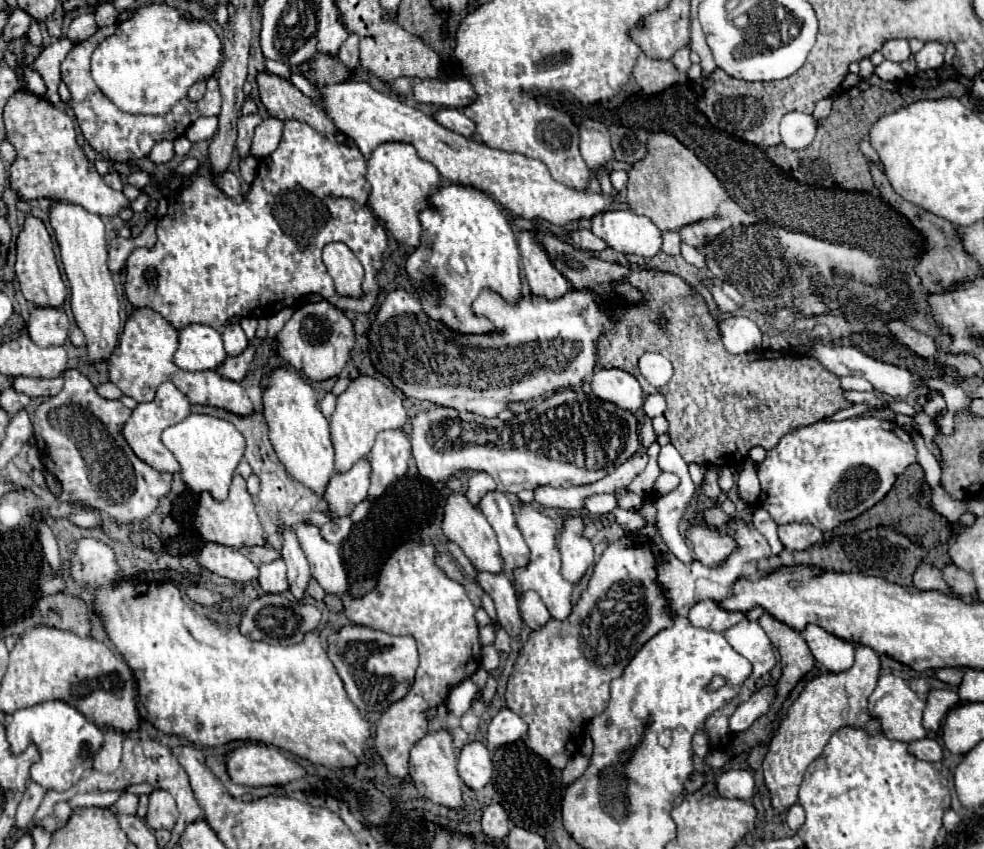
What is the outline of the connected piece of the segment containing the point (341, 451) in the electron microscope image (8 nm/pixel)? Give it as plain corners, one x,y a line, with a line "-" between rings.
372,376
354,378
350,382
350,386
338,396
336,410
330,418
332,444
334,444
334,452
336,452
336,470
346,472
362,456
368,456
378,432
402,428
404,424
406,424
406,408
394,388
386,386
384,382
380,382

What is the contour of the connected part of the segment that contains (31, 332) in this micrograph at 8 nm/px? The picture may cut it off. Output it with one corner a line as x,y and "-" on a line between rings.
36,306
28,318
28,336
38,346
62,346
68,336
68,316
62,308

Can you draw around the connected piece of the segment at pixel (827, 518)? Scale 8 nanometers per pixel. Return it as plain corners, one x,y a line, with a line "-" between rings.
874,416
868,418
848,418
842,422
822,420
812,426
800,426
780,438
780,442
766,452
764,462
758,464
758,478
762,492
758,498
760,508
764,508
776,524
812,524
822,532
836,528
838,524
852,520
880,502
896,478
916,462
916,448
908,432
898,424
880,420

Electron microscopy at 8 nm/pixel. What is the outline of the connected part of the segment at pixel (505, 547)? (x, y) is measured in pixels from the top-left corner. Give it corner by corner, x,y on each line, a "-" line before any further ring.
492,490
480,498
478,506
498,536
498,544
504,560
504,574
514,582
514,576
510,576
510,572
526,564
528,548
526,542
522,540
522,534
518,532
518,526
514,524
510,498
500,490

